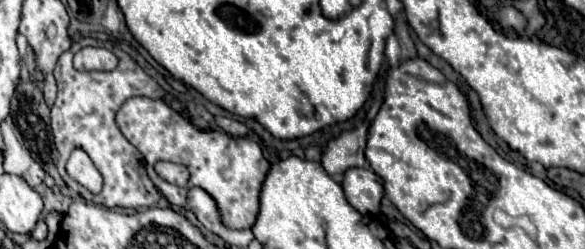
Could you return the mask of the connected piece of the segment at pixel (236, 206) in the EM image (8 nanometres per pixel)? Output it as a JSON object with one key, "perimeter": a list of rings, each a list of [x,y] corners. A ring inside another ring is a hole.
{"perimeter":[[[130,97],[116,113],[116,125],[122,135],[142,153],[146,159],[148,177],[158,187],[162,197],[174,207],[186,207],[188,187],[202,187],[218,205],[222,223],[228,229],[250,229],[258,215],[258,195],[262,181],[270,169],[258,143],[250,139],[234,139],[224,131],[204,131],[192,125],[184,115],[174,111],[164,99]],[[156,161],[180,163],[190,171],[190,183],[186,189],[166,183],[154,173]]]}

